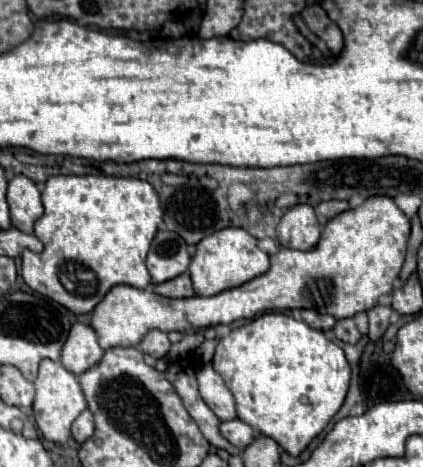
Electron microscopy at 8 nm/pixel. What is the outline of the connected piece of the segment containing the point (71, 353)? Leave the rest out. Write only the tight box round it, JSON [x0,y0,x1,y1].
[60,323,104,375]

